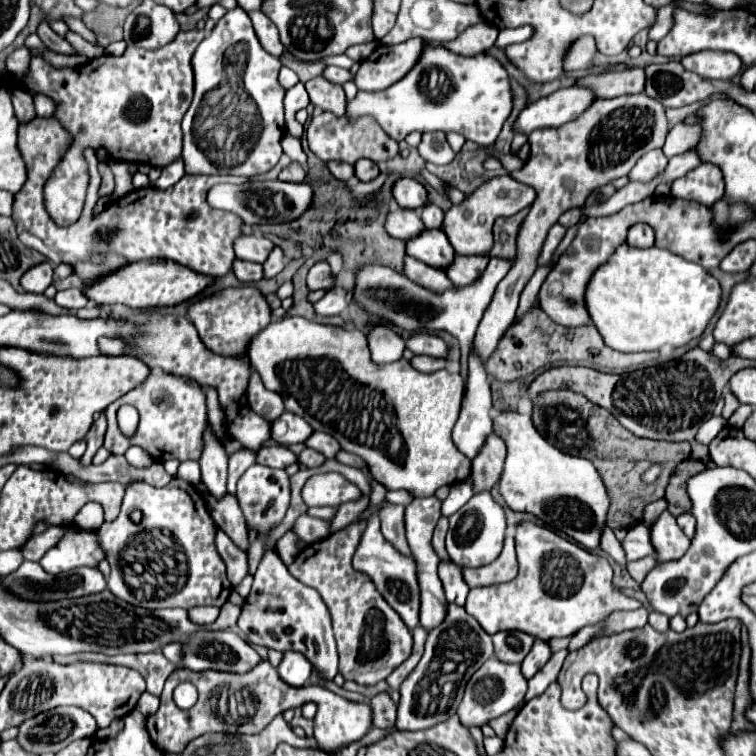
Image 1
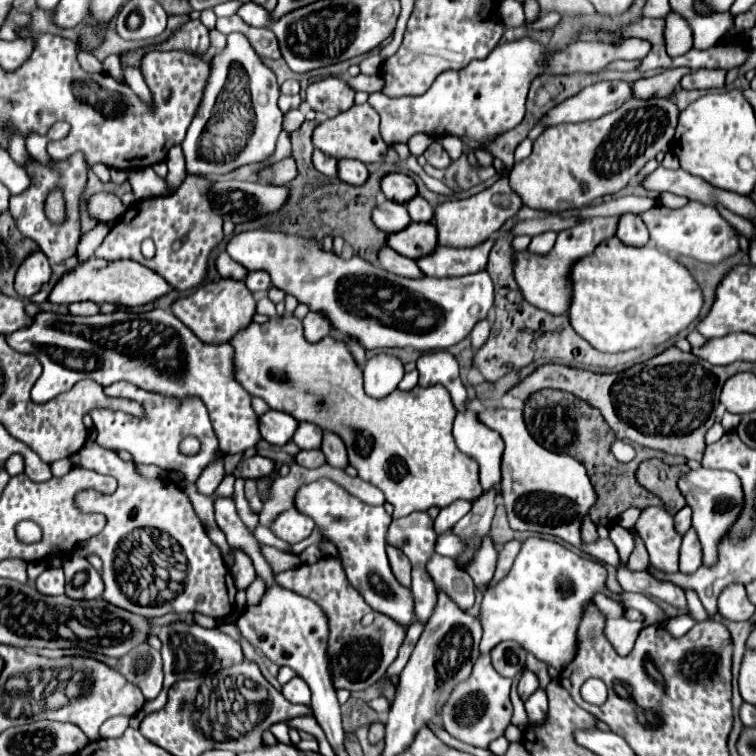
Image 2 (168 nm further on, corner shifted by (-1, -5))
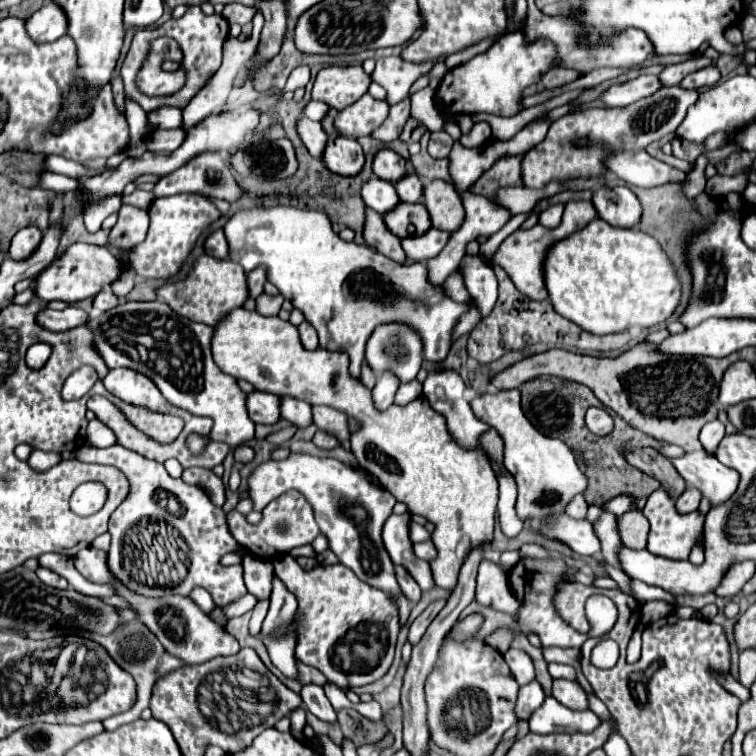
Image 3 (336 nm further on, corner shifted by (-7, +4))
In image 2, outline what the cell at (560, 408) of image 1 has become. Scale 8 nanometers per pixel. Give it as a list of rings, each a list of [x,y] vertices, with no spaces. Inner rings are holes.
[[[556,389],[536,391],[526,401],[524,421],[526,421],[530,435],[542,447],[546,447],[554,453],[572,455],[574,459],[578,459],[586,467],[588,477],[590,477],[590,481],[596,489],[596,495],[598,495],[596,507],[590,509],[590,519],[598,525],[604,525],[604,527],[612,527],[616,523],[616,519],[620,517],[620,513],[624,513],[630,507],[644,509],[650,505],[660,505],[660,499],[656,495],[652,495],[648,489],[638,485],[636,469],[644,459],[658,457],[668,465],[684,465],[686,463],[684,457],[674,457],[674,455],[668,455],[664,451],[648,449],[642,445],[636,445],[636,459],[632,459],[630,463],[620,463],[610,451],[610,445],[616,441],[614,431],[608,427],[608,423],[604,421],[604,417],[600,415],[598,409],[594,409],[586,401],[574,397],[572,393],[564,393],[564,391],[556,391]]]

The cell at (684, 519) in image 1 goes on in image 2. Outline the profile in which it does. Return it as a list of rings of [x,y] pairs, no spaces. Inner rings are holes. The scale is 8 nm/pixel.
[[[684,507],[684,509],[680,509],[680,511],[674,515],[674,527],[676,527],[676,531],[678,531],[680,535],[684,535],[684,533],[690,529],[690,515],[692,515],[690,507]]]

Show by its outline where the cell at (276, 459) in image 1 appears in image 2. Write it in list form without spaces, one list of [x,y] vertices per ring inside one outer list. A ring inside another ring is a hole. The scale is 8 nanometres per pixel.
[[[254,455],[242,463],[238,463],[238,467],[234,469],[236,477],[248,477],[248,479],[258,479],[262,475],[270,475],[276,469],[276,461],[262,457],[262,455]]]

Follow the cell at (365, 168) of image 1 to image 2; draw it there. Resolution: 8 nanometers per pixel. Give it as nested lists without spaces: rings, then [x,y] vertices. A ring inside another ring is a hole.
[[[342,159],[338,177],[350,185],[364,185],[368,179],[368,169],[356,159]]]

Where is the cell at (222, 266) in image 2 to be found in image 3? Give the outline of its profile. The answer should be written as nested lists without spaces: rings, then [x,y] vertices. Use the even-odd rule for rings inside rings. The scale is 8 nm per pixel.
[[[214,230],[206,240],[204,240],[204,250],[206,254],[214,258],[228,258],[228,244],[224,238],[222,230]]]

